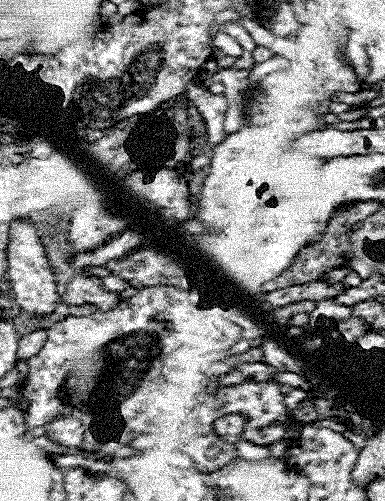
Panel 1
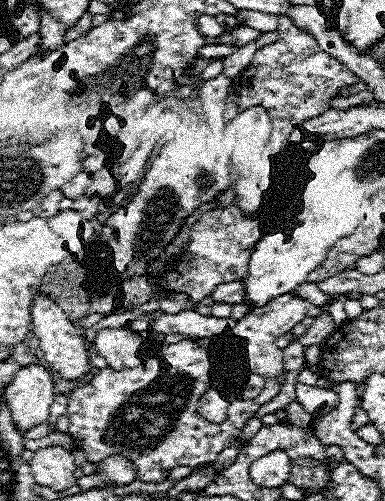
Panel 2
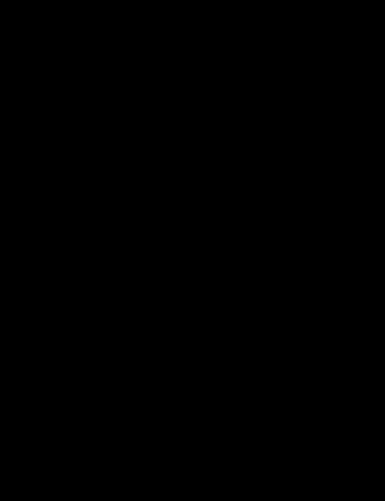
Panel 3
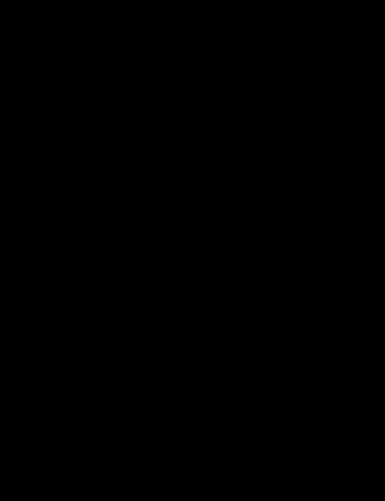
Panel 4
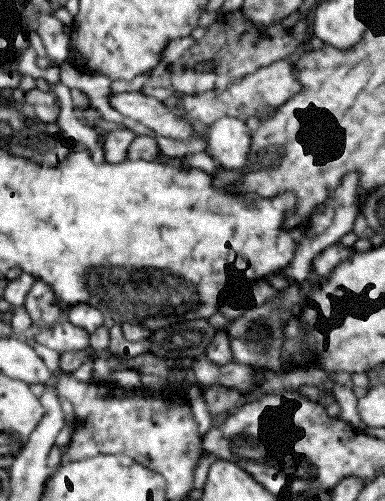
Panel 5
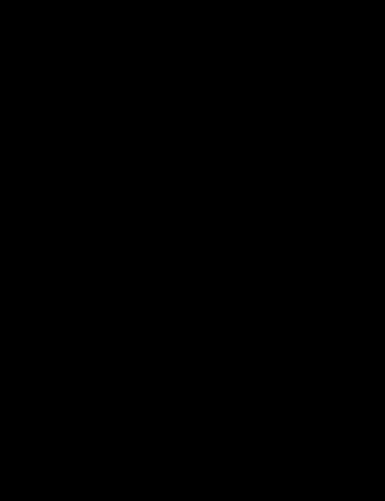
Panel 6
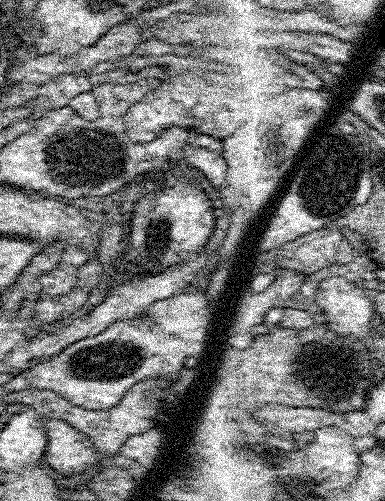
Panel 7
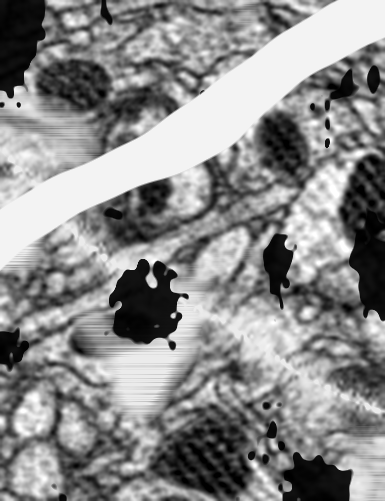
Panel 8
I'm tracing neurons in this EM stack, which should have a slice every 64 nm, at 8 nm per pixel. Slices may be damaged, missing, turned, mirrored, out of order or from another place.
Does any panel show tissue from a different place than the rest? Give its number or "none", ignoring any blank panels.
5

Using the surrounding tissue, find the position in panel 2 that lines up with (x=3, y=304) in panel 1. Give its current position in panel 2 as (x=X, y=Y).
(x=32, y=360)

